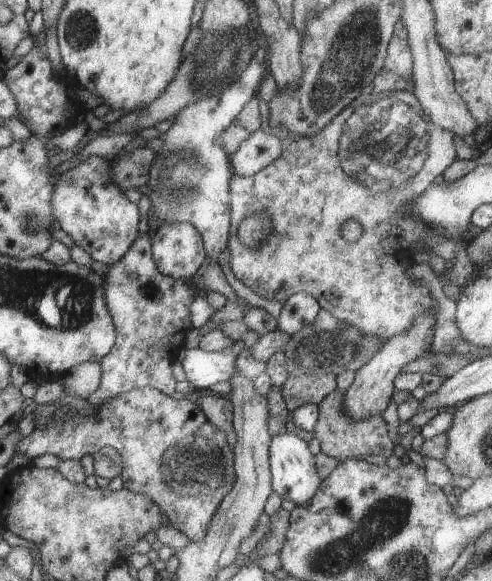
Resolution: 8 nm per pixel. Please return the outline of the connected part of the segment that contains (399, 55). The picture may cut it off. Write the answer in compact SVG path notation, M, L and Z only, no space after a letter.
M400 20L395 24L393 38L388 45L388 56L384 68L400 76L410 77L413 73L413 56L408 46L407 30Z

